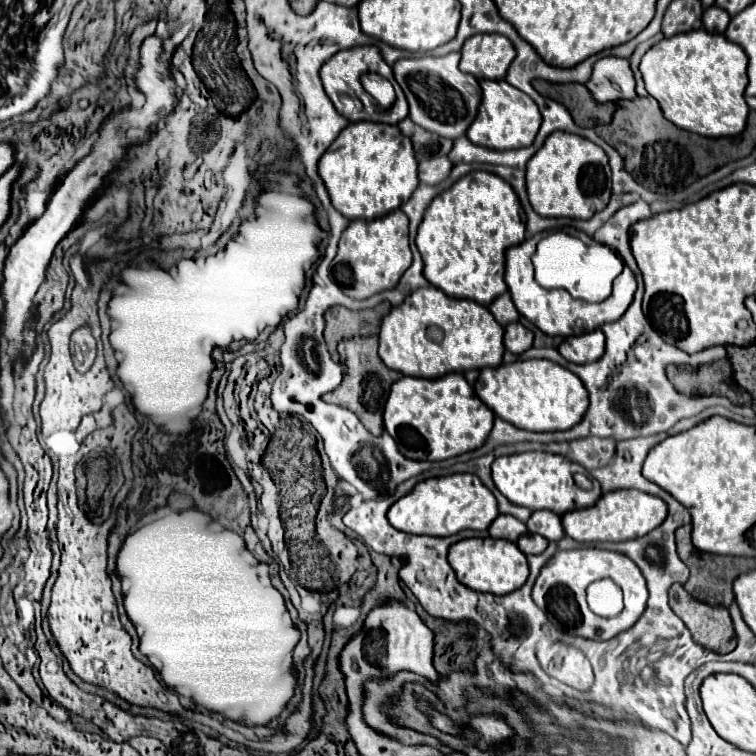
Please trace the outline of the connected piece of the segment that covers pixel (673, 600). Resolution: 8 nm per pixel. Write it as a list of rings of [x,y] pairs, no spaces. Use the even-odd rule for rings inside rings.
[[[674,584],[670,588],[670,608],[692,632],[696,644],[718,654],[726,654],[736,648],[738,640],[734,624],[726,608],[716,608],[692,598],[682,584]]]

